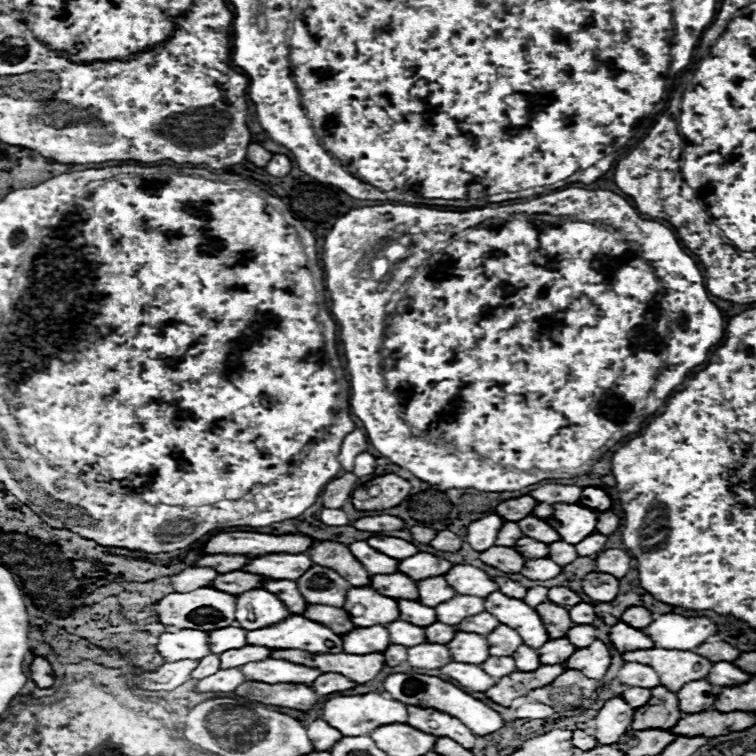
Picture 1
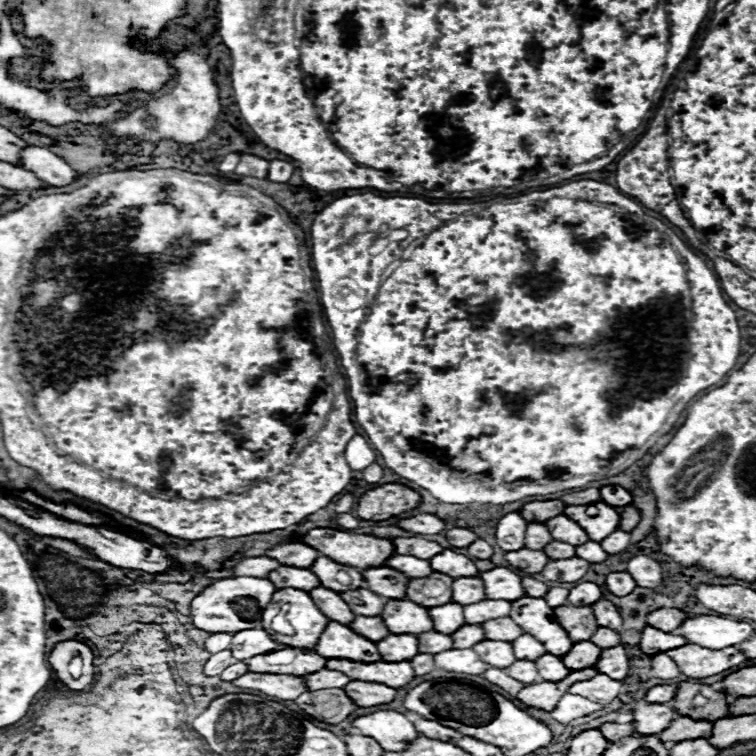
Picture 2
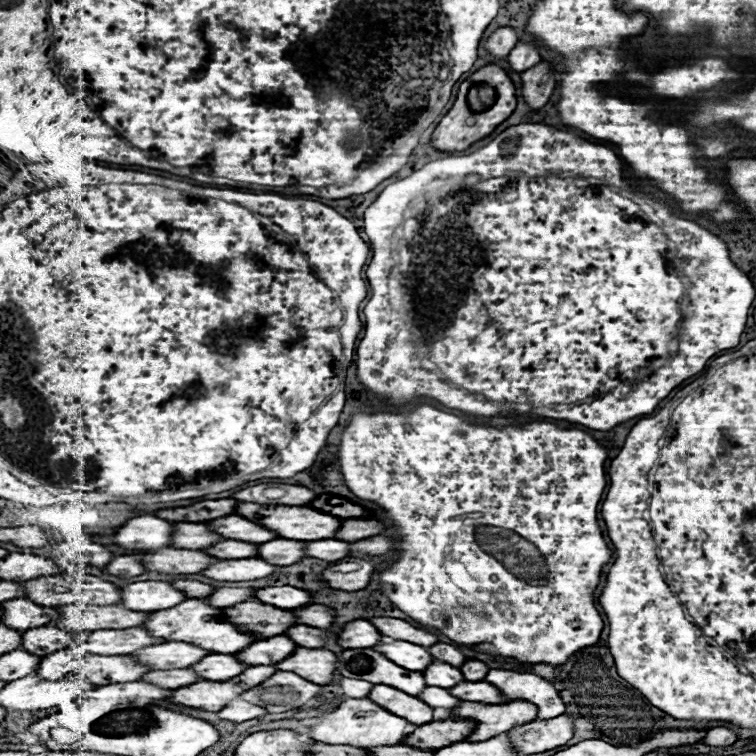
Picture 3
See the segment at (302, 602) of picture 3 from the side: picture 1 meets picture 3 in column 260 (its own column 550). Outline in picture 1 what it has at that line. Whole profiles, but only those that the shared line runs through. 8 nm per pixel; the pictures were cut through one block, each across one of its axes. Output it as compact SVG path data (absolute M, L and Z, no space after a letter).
M556 586L556 588L550 588L548 590L548 600L552 604L558 604L558 606L574 606L580 602L580 596L576 592L572 592L570 588L564 588L564 586Z

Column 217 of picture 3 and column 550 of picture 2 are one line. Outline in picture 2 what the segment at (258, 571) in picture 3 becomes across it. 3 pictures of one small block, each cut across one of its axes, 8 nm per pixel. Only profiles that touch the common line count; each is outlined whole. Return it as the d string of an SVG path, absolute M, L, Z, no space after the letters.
M568 558L568 560L552 560L552 564L548 564L542 574L546 576L546 580L558 580L558 582L578 582L586 570L588 570L588 562L582 558Z

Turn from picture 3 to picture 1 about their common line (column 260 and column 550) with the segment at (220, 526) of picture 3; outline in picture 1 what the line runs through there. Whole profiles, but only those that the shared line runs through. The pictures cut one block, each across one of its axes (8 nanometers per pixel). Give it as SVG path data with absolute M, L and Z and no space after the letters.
M528 516L528 520L520 520L518 526L522 530L522 536L540 540L544 544L560 540L560 536L556 536L556 532L552 532L552 528L548 528L548 524L544 524L542 520L536 520L536 516Z

